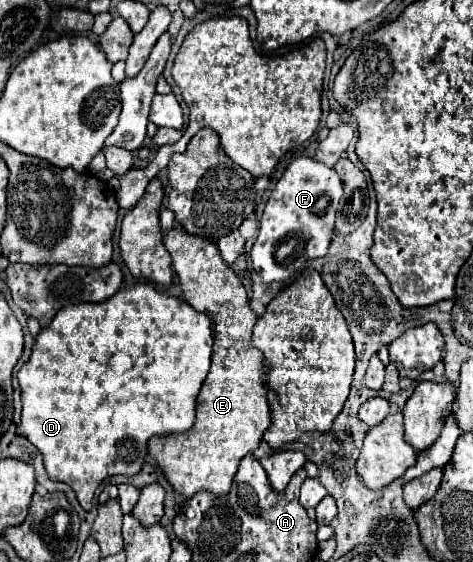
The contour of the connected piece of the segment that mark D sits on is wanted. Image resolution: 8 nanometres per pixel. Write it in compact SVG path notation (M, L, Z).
M134 284L134 286L118 290L118 294L114 294L114 298L100 302L100 304L66 306L66 310L60 310L54 316L50 326L42 328L42 332L38 334L38 338L34 342L30 360L18 372L18 382L20 382L20 390L22 390L22 422L18 424L16 432L20 436L28 438L40 450L40 454L44 458L44 466L52 480L66 482L68 486L72 486L72 490L76 492L76 498L84 510L90 510L90 502L94 498L96 486L100 486L100 482L104 482L108 476L116 476L116 474L134 476L142 470L144 458L148 454L148 446L146 446L148 438L152 438L156 434L160 434L160 436L182 434L192 428L194 418L196 418L196 398L198 398L202 382L210 370L210 354L212 354L212 328L210 326L212 326L210 318L204 312L190 308L186 302L182 302L174 296L168 296L166 292L162 292L150 284Z

